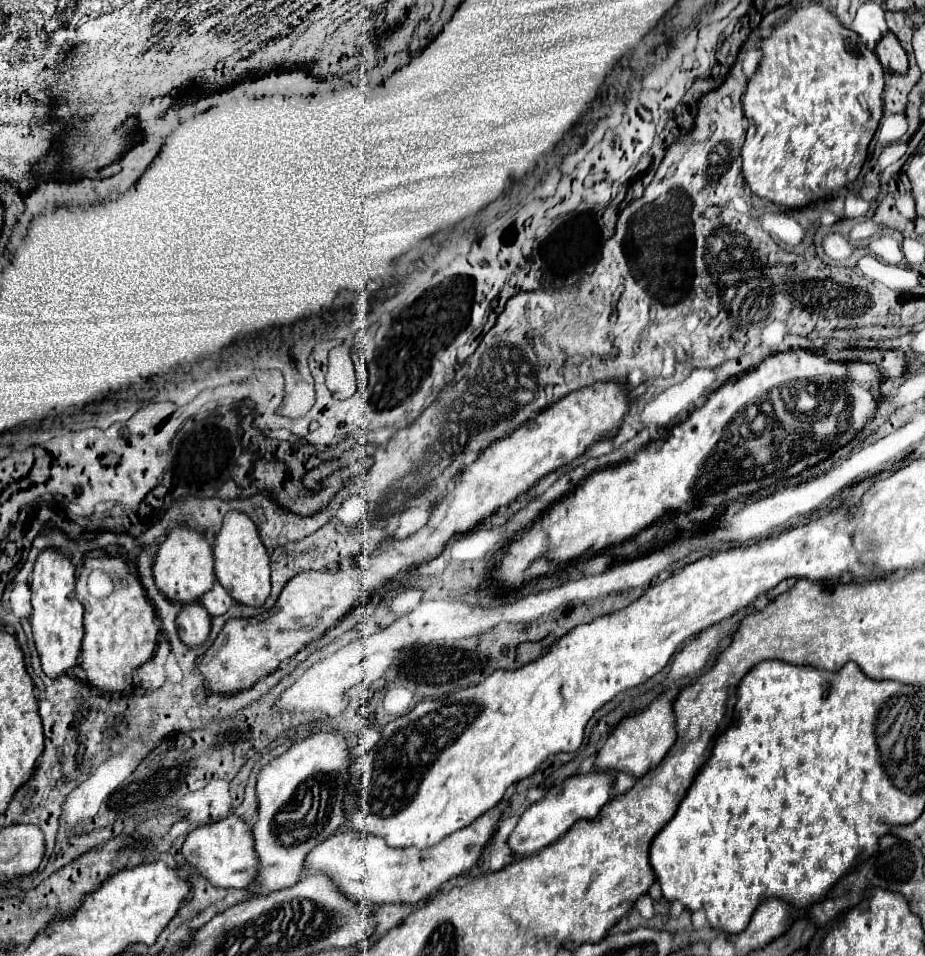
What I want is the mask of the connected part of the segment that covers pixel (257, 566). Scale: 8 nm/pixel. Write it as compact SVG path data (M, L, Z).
M227 512L227 516L223 518L223 526L215 536L213 552L217 582L231 594L231 598L247 606L261 606L271 590L269 554L259 538L257 526L253 526L253 520L245 516L245 512Z

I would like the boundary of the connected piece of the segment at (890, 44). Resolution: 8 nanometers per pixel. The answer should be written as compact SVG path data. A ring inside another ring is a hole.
M887 32L879 40L875 54L887 72L905 72L907 70L907 52L903 50L903 46L899 44L899 40L893 32Z

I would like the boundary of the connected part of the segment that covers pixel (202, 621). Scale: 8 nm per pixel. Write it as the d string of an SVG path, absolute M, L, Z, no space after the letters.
M201 602L183 604L181 612L177 614L177 630L179 638L189 646L199 646L205 642L211 630L211 616L201 606Z

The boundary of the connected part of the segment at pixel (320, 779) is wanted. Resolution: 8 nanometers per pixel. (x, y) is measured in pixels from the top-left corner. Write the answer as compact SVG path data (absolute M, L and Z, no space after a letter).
M317 732L311 738L293 744L285 754L269 762L259 772L259 808L257 820L251 826L259 866L255 880L249 886L249 896L265 896L293 886L303 872L305 856L345 822L341 794L345 794L349 764L351 760L347 756L343 736L333 732Z

